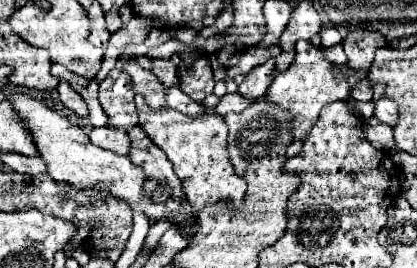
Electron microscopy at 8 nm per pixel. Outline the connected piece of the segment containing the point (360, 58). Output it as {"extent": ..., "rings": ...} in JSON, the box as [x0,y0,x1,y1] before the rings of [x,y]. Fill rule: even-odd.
{"extent":[343,31,389,71],"rings":[[[349,31],[343,41],[343,49],[349,57],[347,65],[363,71],[369,71],[373,55],[381,47],[389,47],[389,41],[383,33],[377,31]]]}

